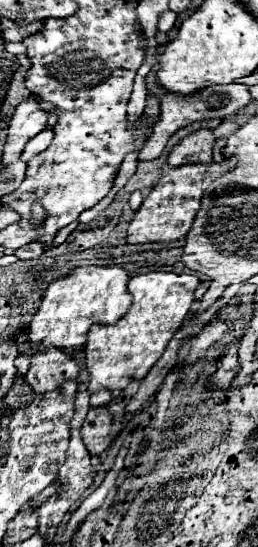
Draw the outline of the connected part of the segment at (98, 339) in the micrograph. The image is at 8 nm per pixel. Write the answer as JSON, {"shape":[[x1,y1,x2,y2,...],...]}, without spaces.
{"shape":[[154,271,132,277,128,283,128,291,132,293,128,313,116,325,92,325,88,331,88,341,84,345,86,367,90,371,88,391,124,389,132,379,144,379,190,313,198,285,200,279,186,273,176,275]]}

